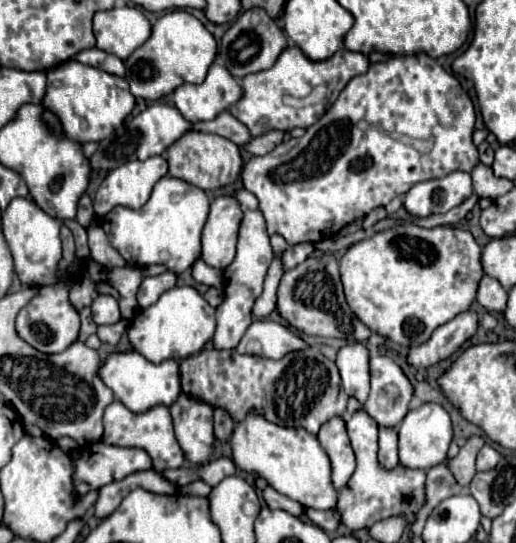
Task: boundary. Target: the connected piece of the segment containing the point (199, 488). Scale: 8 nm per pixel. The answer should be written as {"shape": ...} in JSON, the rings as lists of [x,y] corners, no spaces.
{"shape":[[[195,482],[195,484],[189,484],[189,486],[181,488],[181,494],[195,494],[195,496],[208,496],[210,492],[211,486],[203,484],[203,482]]]}

